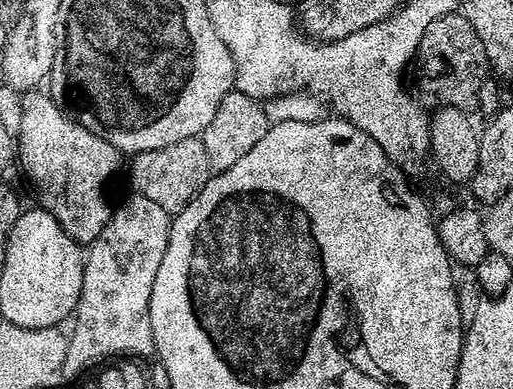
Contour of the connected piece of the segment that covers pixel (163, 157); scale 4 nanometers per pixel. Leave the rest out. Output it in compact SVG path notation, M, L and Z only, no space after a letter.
M201 137L176 140L176 144L168 144L168 148L145 150L133 155L129 162L133 193L148 196L171 216L180 213L212 176L208 152L204 152Z

